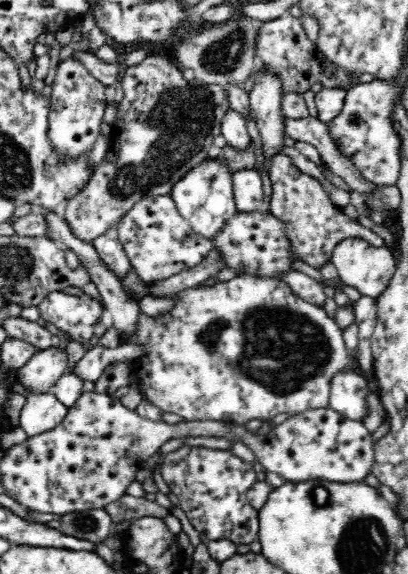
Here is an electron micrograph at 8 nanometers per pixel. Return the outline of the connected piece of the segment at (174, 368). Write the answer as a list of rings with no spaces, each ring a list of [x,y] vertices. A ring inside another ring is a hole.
[[[237,275],[227,282],[217,282],[216,286],[195,286],[175,292],[169,297],[178,296],[178,301],[169,312],[161,313],[156,317],[149,317],[142,311],[137,318],[137,332],[127,340],[127,343],[143,347],[140,358],[131,362],[131,370],[135,381],[143,387],[144,398],[151,404],[158,406],[164,413],[177,414],[185,421],[225,421],[237,425],[245,425],[252,419],[271,421],[278,414],[299,415],[303,412],[315,409],[327,409],[329,407],[329,388],[331,380],[337,372],[353,370],[358,372],[353,351],[345,347],[343,331],[341,327],[328,315],[321,306],[315,306],[295,294],[291,287],[276,278],[253,277],[249,275]]]

